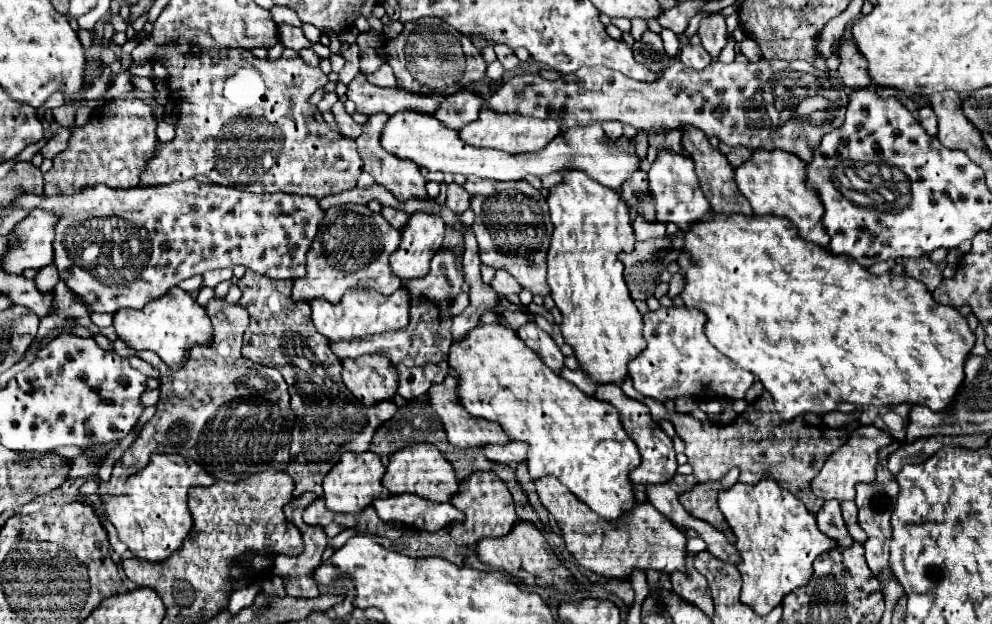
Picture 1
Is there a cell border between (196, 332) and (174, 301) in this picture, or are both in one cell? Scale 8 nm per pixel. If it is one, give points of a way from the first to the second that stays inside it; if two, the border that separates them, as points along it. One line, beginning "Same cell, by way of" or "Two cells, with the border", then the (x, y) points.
Same cell, by way of (192, 330)

